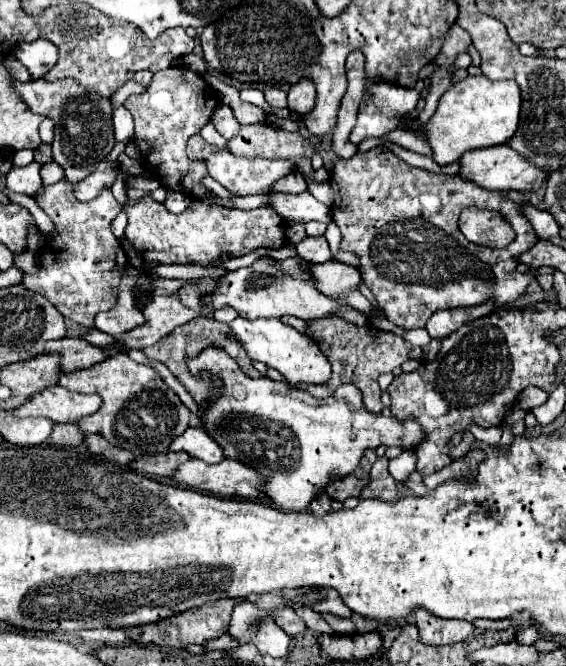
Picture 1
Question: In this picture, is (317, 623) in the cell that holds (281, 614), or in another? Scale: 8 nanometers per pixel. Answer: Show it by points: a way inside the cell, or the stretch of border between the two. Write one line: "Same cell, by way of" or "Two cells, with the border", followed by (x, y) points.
Two cells, with the border (293, 607), (294, 611), (304, 620), (304, 623), (306, 623), (307, 630)

